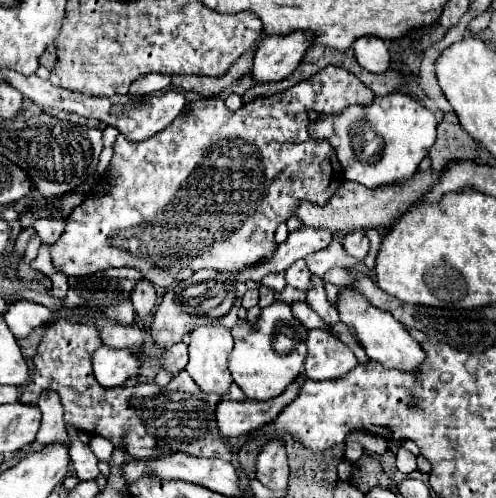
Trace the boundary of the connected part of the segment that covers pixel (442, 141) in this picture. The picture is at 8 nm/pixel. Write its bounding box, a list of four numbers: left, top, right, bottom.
[430,113,478,169]

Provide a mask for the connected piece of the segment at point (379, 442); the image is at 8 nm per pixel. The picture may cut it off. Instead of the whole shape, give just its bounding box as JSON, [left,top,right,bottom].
[346,431,388,455]

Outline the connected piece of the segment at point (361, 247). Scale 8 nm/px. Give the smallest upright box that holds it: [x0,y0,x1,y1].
[342,229,368,261]

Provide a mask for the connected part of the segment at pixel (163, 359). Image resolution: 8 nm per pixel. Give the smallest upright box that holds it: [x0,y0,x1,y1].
[160,343,188,377]

